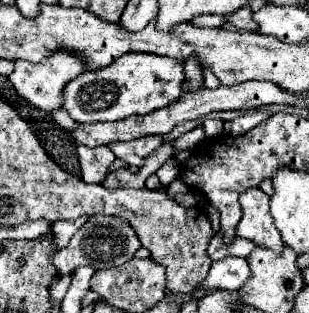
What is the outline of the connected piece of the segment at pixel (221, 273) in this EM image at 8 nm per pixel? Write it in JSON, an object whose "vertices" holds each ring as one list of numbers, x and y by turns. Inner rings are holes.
{"vertices":[[225,257,221,261,211,263,209,277,201,287,209,289,227,289,235,291,249,279,249,263,243,257]]}

